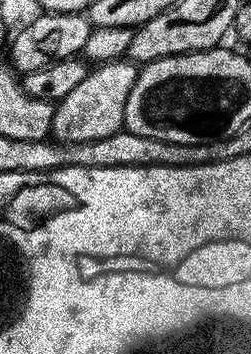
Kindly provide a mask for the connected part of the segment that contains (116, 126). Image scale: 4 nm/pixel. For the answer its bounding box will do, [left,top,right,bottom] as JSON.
[53,59,139,143]

